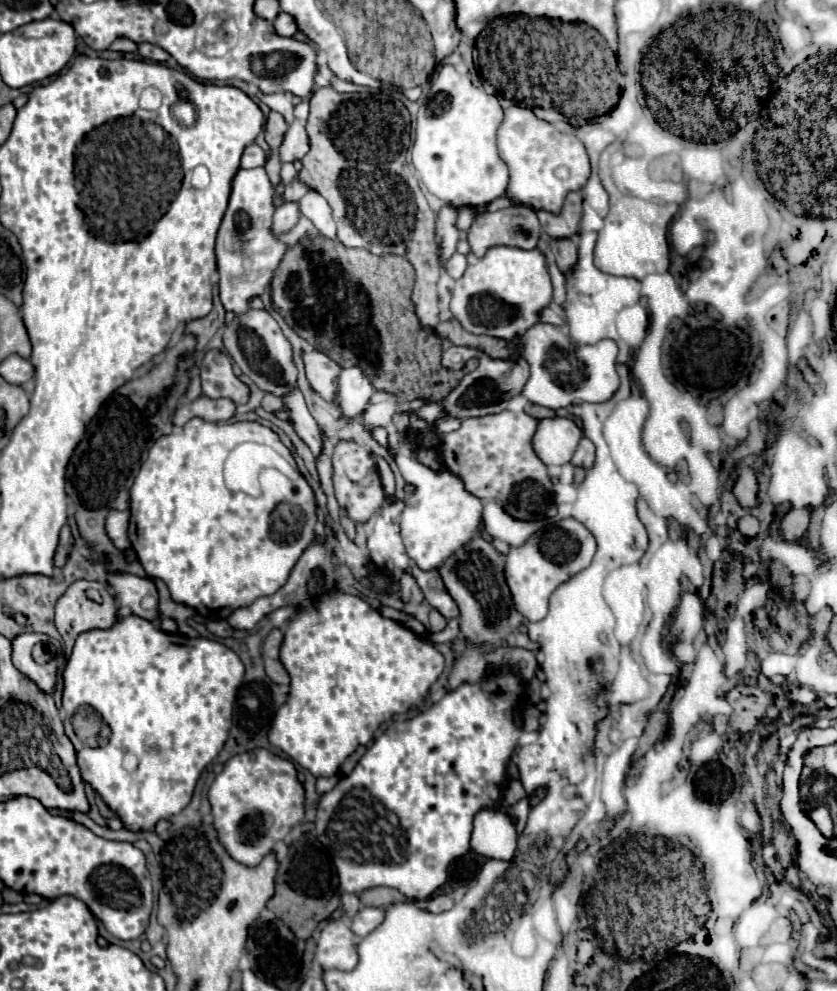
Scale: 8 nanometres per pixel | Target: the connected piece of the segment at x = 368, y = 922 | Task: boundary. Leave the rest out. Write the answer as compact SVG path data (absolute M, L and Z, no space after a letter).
M362 907L352 919L352 931L358 937L370 935L384 921L384 911L378 907Z

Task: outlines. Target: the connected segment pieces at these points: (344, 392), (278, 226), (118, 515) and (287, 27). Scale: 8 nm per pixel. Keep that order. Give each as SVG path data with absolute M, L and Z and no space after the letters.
M360 367L342 369L338 379L338 409L344 417L354 419L366 409L374 391L376 389Z
M286 201L286 203L282 203L282 205L276 209L272 229L274 229L278 235L284 235L284 233L288 233L288 231L298 223L298 219L300 219L298 201Z
M110 511L106 517L106 531L116 549L128 549L128 511Z
M280 13L276 17L276 21L274 21L274 27L276 27L276 33L278 35L284 35L284 37L292 37L298 31L294 17L288 15L288 13Z

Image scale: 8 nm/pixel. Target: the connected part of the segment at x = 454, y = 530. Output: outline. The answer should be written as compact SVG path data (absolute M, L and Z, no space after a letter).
M396 453L394 461L404 481L416 487L416 493L406 497L406 507L400 515L400 529L408 557L424 571L438 569L450 555L478 537L482 503L474 495L468 495L468 491L464 491L464 483L460 483L460 479L450 471L436 473L406 453Z

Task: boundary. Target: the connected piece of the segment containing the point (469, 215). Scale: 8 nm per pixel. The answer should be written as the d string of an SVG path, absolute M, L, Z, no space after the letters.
M462 207L462 209L458 209L458 229L460 231L468 231L470 229L470 225L472 225L472 221L474 221L474 217L476 217L476 209L472 209L472 207Z

